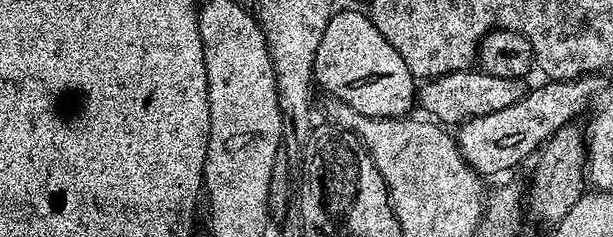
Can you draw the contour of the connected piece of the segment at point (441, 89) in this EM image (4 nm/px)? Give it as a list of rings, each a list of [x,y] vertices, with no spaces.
[[[468,69],[426,80],[418,88],[417,103],[420,108],[423,106],[428,111],[426,112],[428,116],[434,117],[440,124],[458,125],[466,123],[473,117],[501,113],[501,109],[509,109],[509,105],[517,105],[517,101],[521,101],[529,90],[528,84],[525,84],[523,79],[493,77],[478,69]]]

